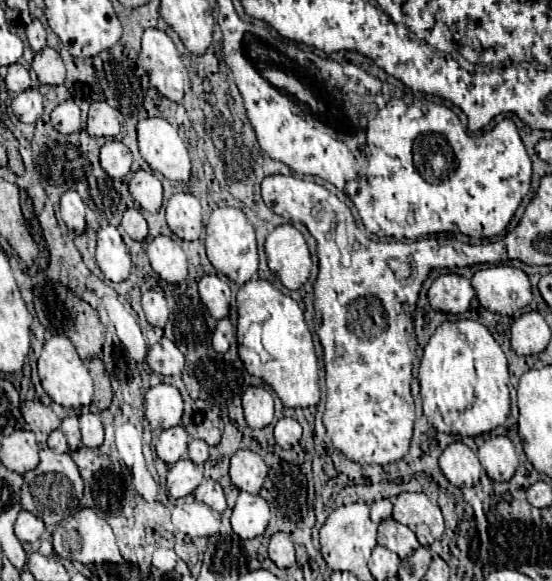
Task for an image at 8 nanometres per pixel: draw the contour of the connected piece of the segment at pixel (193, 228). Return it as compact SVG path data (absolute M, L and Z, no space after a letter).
M175 193L167 203L167 225L183 241L195 241L201 235L201 205L191 193Z

